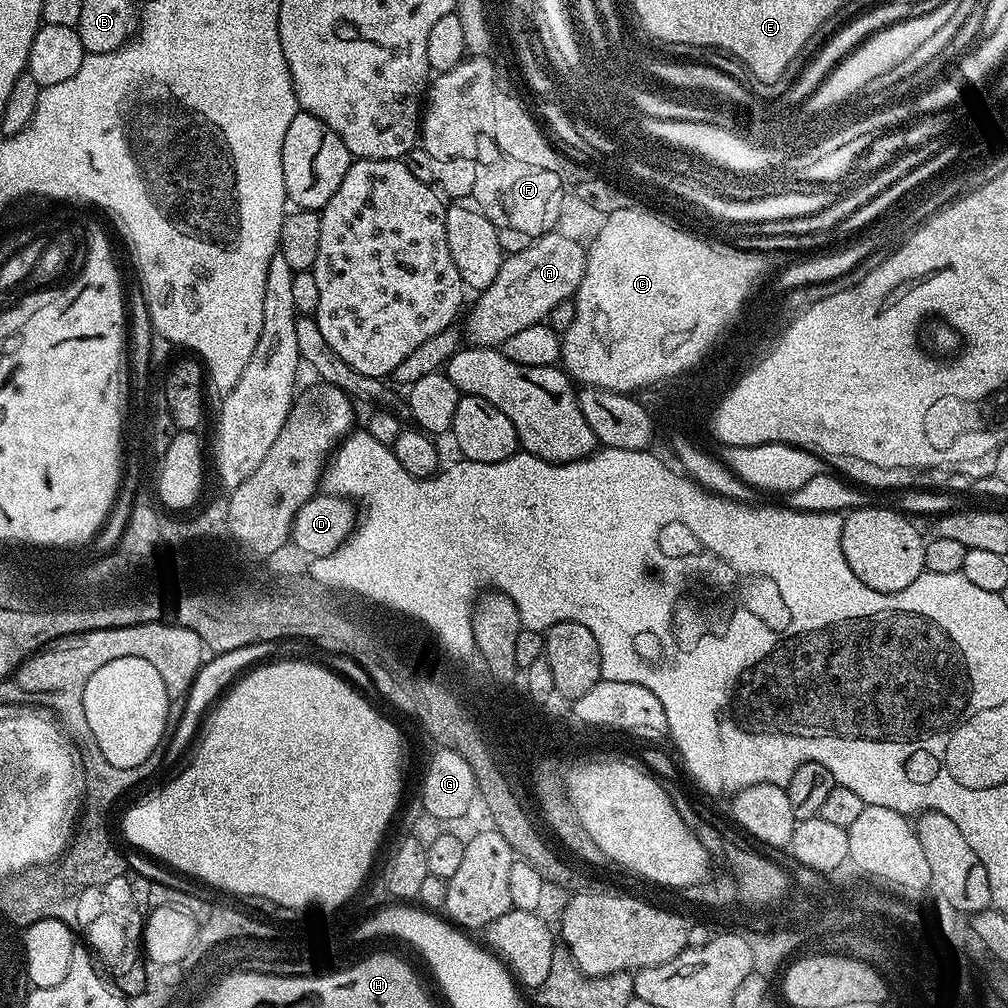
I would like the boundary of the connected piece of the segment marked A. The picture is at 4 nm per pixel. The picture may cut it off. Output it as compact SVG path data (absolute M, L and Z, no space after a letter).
M553 230L536 239L526 249L509 253L499 267L498 275L488 288L483 289L467 320L465 335L470 338L473 347L491 348L501 347L507 338L512 338L526 327L543 323L547 316L559 302L571 299L581 284L582 274L585 273L585 258L587 251L583 243L576 242Z

